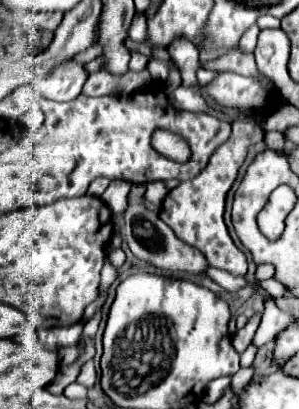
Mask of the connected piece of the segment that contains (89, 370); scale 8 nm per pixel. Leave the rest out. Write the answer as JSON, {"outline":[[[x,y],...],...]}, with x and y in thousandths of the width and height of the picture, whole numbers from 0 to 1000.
{"outline":[[[288,883],[288,888],[274,892],[268,917],[261,917],[254,932],[261,932],[268,941],[281,941],[294,956],[308,956],[321,927],[328,927],[328,917],[321,917],[321,897],[314,897],[314,888],[308,888],[308,883]]]}

